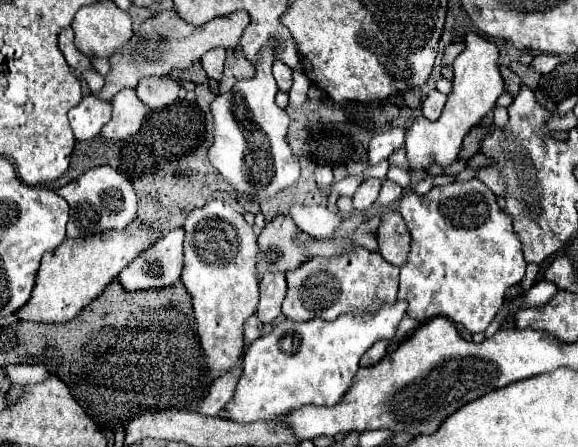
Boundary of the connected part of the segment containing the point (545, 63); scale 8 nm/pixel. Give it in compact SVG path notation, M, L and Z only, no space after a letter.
M539 54L539 56L535 56L533 60L531 60L531 68L537 72L541 72L541 74L549 74L555 66L559 64L559 60L557 60L557 56L551 56L551 54Z

